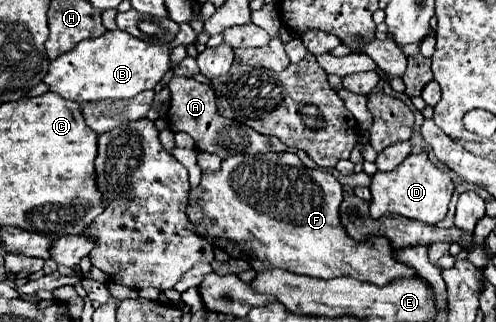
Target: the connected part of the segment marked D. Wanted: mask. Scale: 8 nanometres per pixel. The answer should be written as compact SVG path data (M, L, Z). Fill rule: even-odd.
M410 153L396 169L392 171L376 171L370 183L372 201L370 201L370 217L378 219L384 213L396 213L408 219L418 219L428 225L436 225L448 213L448 203L452 199L454 183L448 173L440 171L426 155Z

